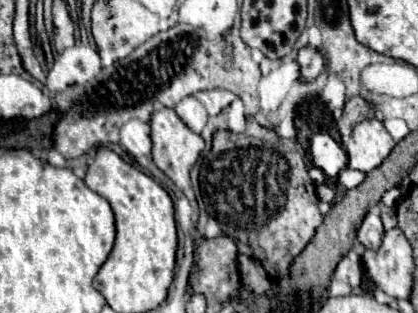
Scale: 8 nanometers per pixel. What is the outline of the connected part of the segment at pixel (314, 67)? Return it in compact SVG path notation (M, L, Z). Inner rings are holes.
M305 46L297 54L297 64L301 68L301 80L303 82L313 82L323 72L325 58L319 50L313 50L313 48Z

